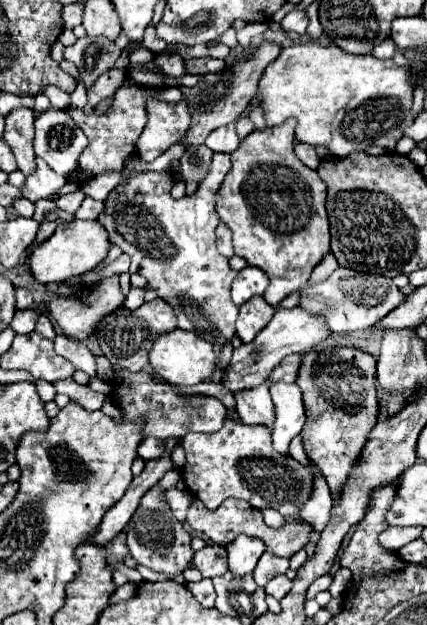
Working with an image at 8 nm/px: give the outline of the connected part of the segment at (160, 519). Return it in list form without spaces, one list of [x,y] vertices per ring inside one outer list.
[[[170,470],[168,474],[164,474],[164,478],[142,498],[134,518],[130,520],[126,532],[128,532],[128,548],[130,548],[130,556],[154,570],[154,572],[164,572],[170,580],[180,576],[188,564],[192,562],[194,550],[190,548],[190,534],[184,530],[184,526],[174,518],[174,514],[170,512],[168,504],[164,502],[164,490],[176,486],[180,480],[180,474],[176,470]]]

